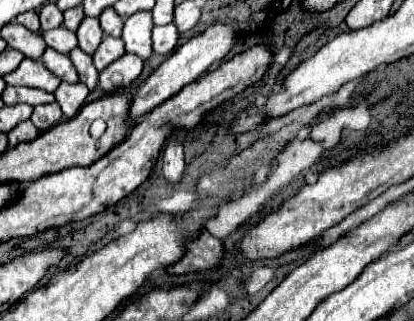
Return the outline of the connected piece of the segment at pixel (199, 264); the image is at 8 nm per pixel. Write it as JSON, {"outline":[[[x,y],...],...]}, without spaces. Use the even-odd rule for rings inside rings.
{"outline":[[[200,229],[200,235],[186,243],[186,253],[172,267],[166,267],[170,275],[184,273],[204,273],[216,267],[222,259],[222,241],[212,237],[206,229]]]}

